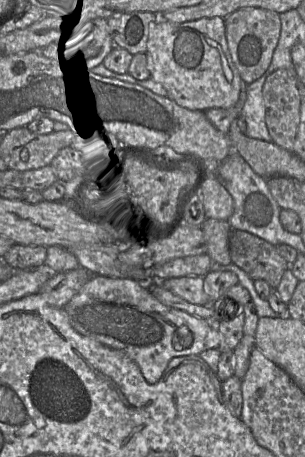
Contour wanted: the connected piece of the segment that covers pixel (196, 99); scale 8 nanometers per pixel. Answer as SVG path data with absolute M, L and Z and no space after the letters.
M159 17L150 26L145 55L151 79L165 88L168 98L192 111L231 108L237 104L245 88L231 59L225 21L221 17L180 24Z

